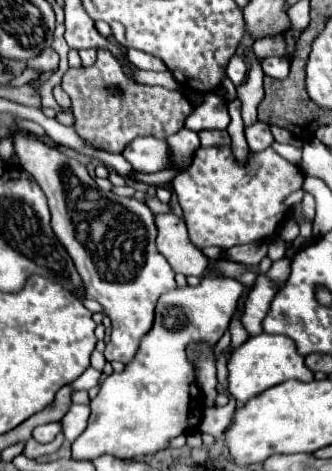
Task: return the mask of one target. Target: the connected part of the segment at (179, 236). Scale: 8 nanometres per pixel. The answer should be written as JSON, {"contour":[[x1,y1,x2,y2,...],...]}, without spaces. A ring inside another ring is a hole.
{"contour":[[159,213,155,217,157,225,157,249,169,261,175,273,183,273,185,277,195,275,203,277,209,261,207,257,189,241,185,221,175,213]]}

